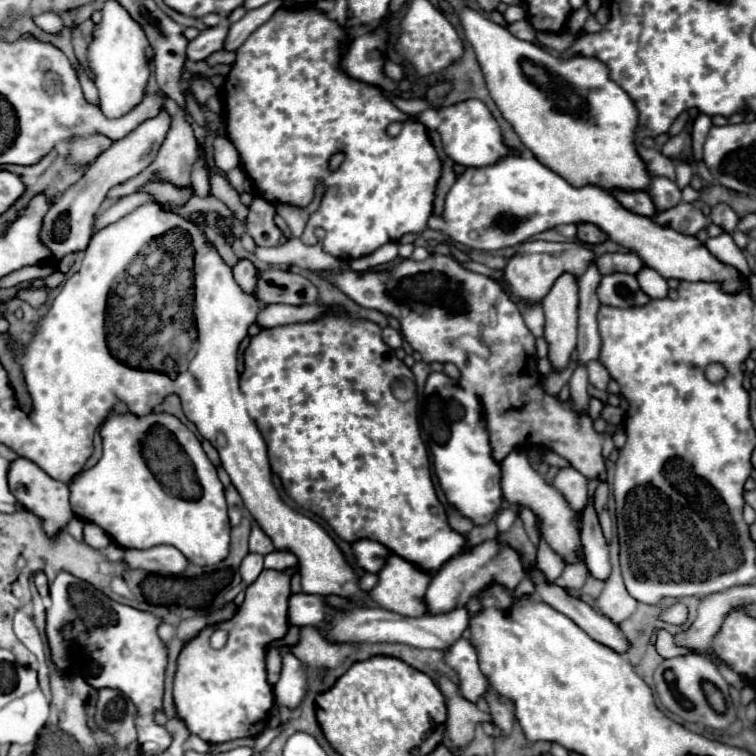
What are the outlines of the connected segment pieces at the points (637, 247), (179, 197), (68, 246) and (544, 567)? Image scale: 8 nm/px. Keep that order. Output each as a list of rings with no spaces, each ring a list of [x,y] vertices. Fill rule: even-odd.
[[[512,155],[492,167],[466,169],[450,187],[442,217],[430,217],[428,227],[446,233],[450,239],[470,249],[494,251],[520,245],[532,235],[562,223],[598,225],[614,243],[636,251],[646,267],[658,271],[666,279],[714,281],[728,295],[736,295],[748,287],[748,279],[736,267],[716,259],[698,237],[662,229],[660,225],[654,225],[650,217],[638,217],[628,209],[622,209],[622,205],[614,201],[614,195],[600,187],[572,187],[532,155]],[[502,217],[514,217],[518,223],[514,227],[504,227],[500,223]]]
[[[146,183],[142,191],[148,191],[160,203],[174,203],[174,205],[182,205],[192,195],[192,189],[176,189],[170,183]]]
[[[162,109],[154,119],[144,121],[140,127],[136,127],[132,133],[128,133],[124,139],[116,141],[110,149],[106,149],[86,171],[86,175],[66,189],[50,207],[50,213],[44,217],[44,227],[42,227],[42,241],[48,249],[52,249],[52,257],[62,259],[68,253],[76,253],[86,249],[90,237],[92,237],[92,225],[98,213],[100,203],[104,201],[106,193],[110,187],[120,185],[132,177],[136,177],[150,161],[156,157],[166,133],[170,129],[170,117]]]
[[[540,533],[540,541],[538,541],[538,549],[536,549],[536,561],[534,561],[534,569],[546,577],[560,577],[562,569],[564,569],[564,559],[558,557],[544,541],[542,533]]]

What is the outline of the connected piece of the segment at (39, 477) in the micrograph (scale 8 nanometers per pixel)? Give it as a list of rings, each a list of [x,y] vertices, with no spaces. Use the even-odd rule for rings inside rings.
[[[16,459],[10,465],[8,471],[8,483],[10,483],[10,491],[16,495],[16,499],[34,515],[38,515],[44,521],[44,529],[48,535],[56,535],[60,529],[66,527],[66,523],[74,517],[72,509],[70,509],[70,489],[66,483],[54,481],[50,479],[42,469],[38,469],[32,461],[26,459]]]

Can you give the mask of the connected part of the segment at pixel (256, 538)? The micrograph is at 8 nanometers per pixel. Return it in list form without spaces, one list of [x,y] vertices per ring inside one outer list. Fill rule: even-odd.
[[[252,521],[248,545],[250,545],[250,551],[252,553],[260,553],[260,555],[266,555],[266,553],[270,553],[270,549],[274,549],[270,537],[256,525],[256,521]]]

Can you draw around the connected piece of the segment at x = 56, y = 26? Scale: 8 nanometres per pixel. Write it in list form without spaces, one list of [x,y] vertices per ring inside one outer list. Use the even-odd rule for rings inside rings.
[[[42,13],[42,15],[38,15],[38,17],[34,19],[34,23],[36,23],[42,31],[52,33],[52,35],[60,35],[62,29],[66,29],[64,19],[62,19],[60,15],[56,15],[56,13]]]

